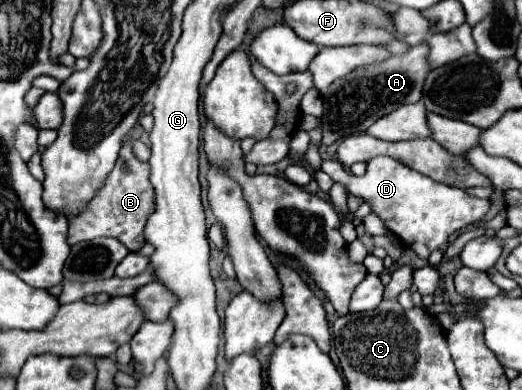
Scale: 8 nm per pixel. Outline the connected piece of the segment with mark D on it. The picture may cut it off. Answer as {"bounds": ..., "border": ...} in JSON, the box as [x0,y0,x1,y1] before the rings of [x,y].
{"bounds":[322,155,490,261],"border":[[[386,155],[370,159],[362,177],[348,173],[336,159],[322,161],[322,171],[328,173],[336,183],[344,185],[350,195],[370,203],[372,211],[384,221],[384,225],[424,261],[428,261],[430,253],[436,249],[446,251],[448,237],[454,231],[462,231],[464,227],[478,223],[490,209],[488,199],[472,197],[460,187],[436,183],[434,179],[428,179],[426,175],[404,167],[404,163]]]}

